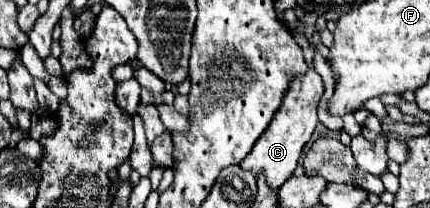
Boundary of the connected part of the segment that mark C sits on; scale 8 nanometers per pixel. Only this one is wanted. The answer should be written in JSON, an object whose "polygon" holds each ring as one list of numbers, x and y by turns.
{"polygon":[[308,69,308,73,304,73,302,77,294,77,290,91,288,91,288,97,284,99,284,105,280,107,280,111,272,119,270,127,254,143,252,151,244,157,240,167,244,171,250,171,256,179,260,175,264,175,266,183,272,191,280,189,292,177,292,173,298,165,298,159,302,155,302,149,310,141,310,137,316,129,316,123,318,123,316,111,318,111,318,103,320,103,322,93,324,93,324,85,322,85,322,79,316,71]]}

